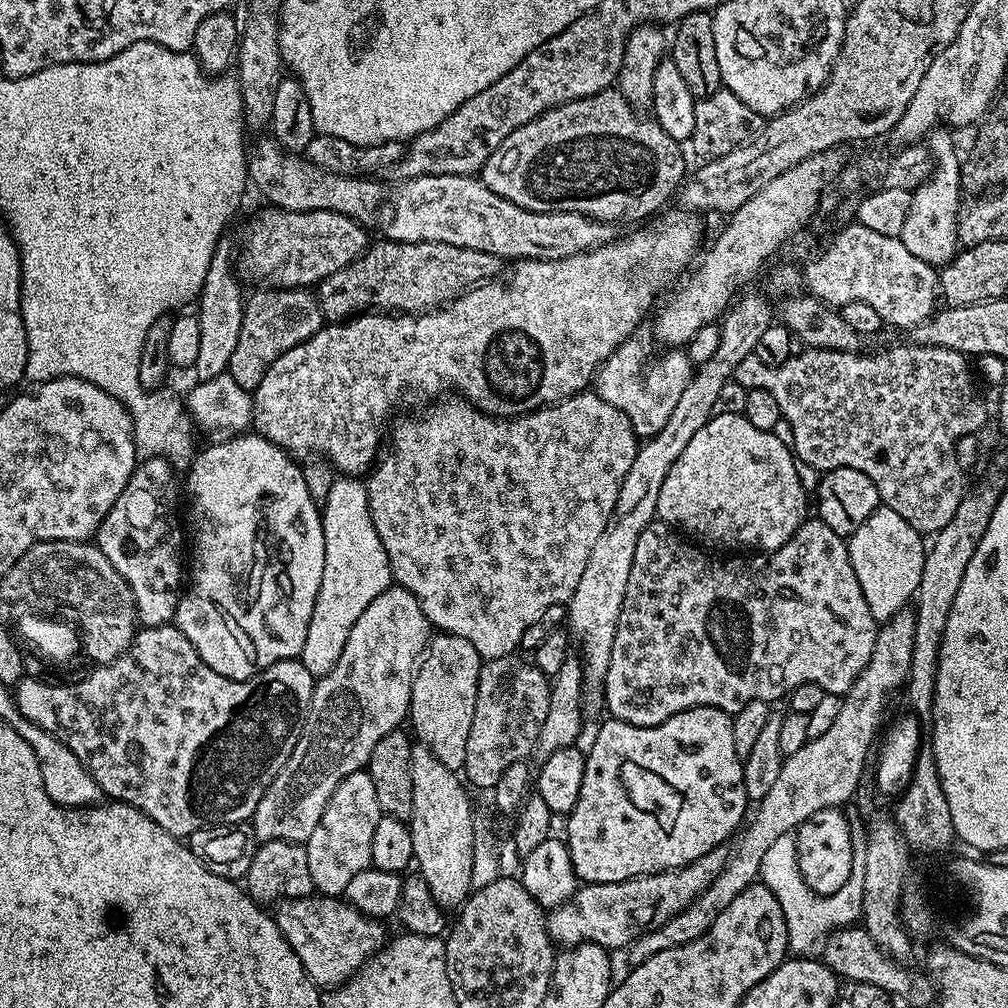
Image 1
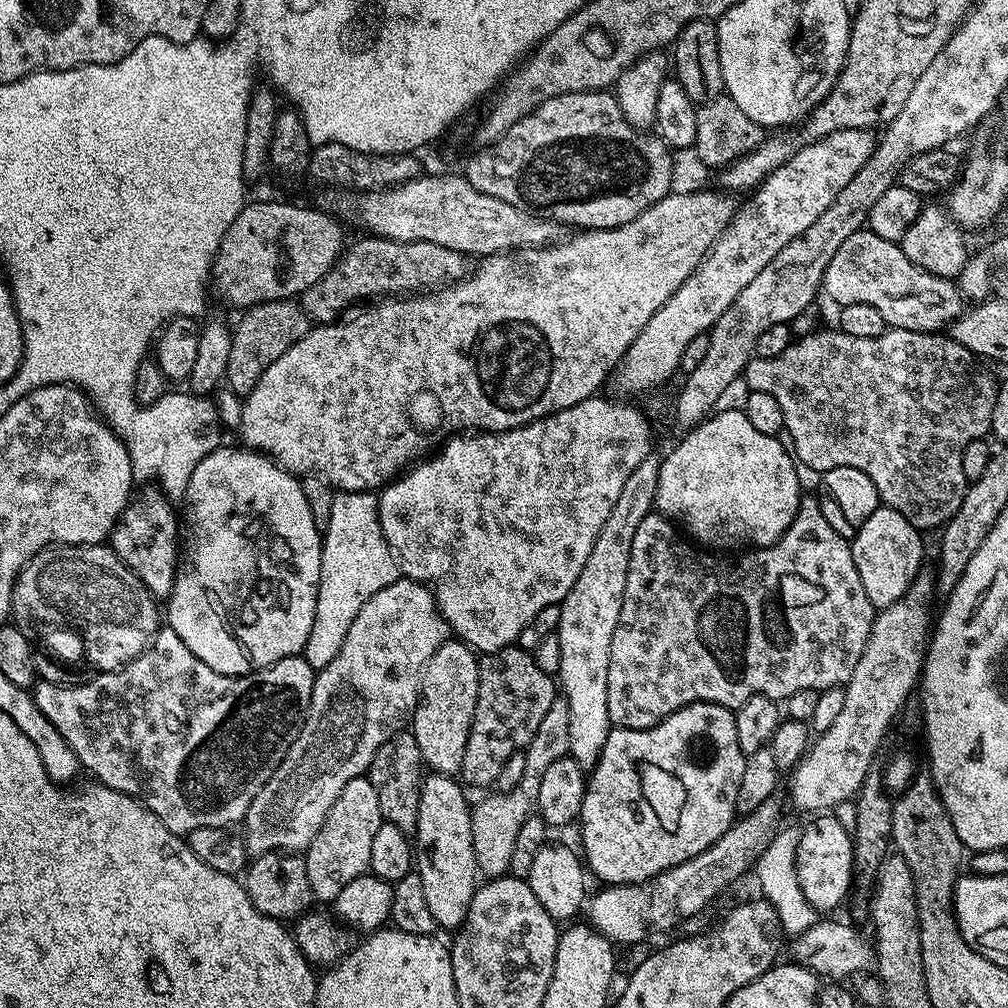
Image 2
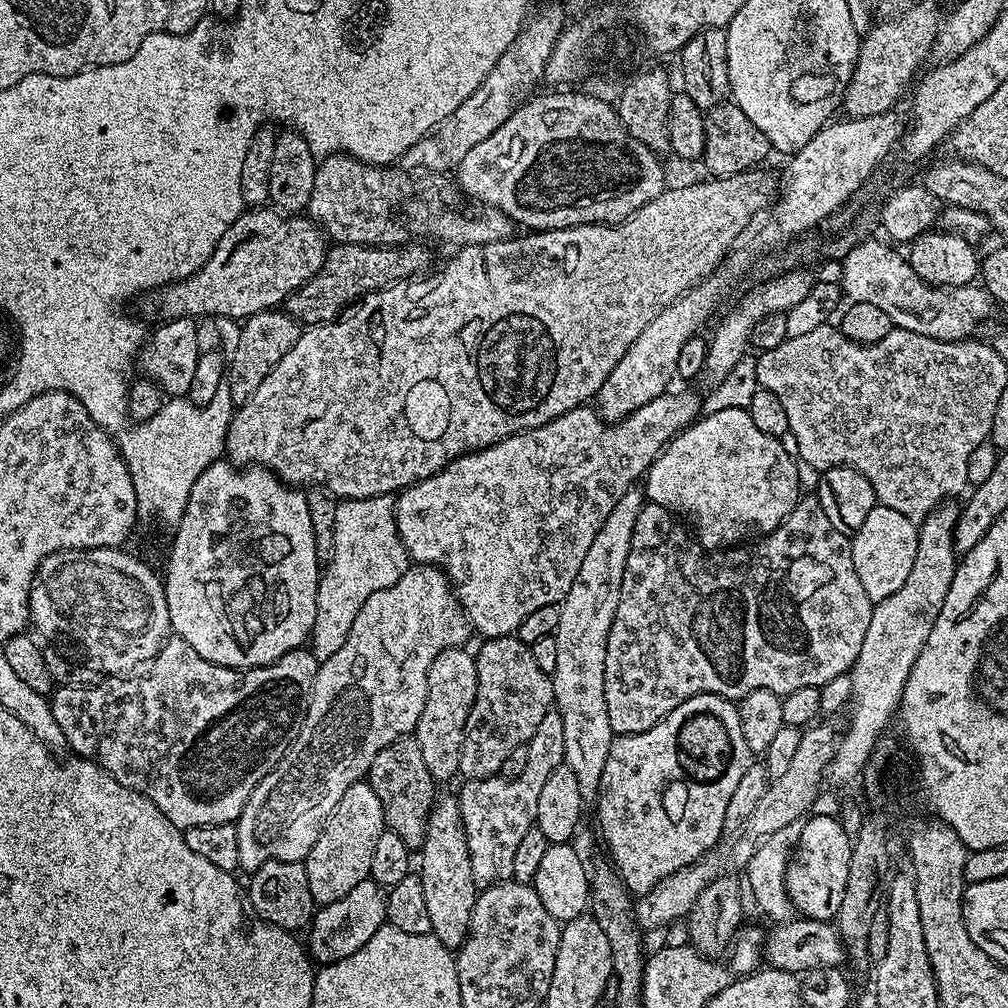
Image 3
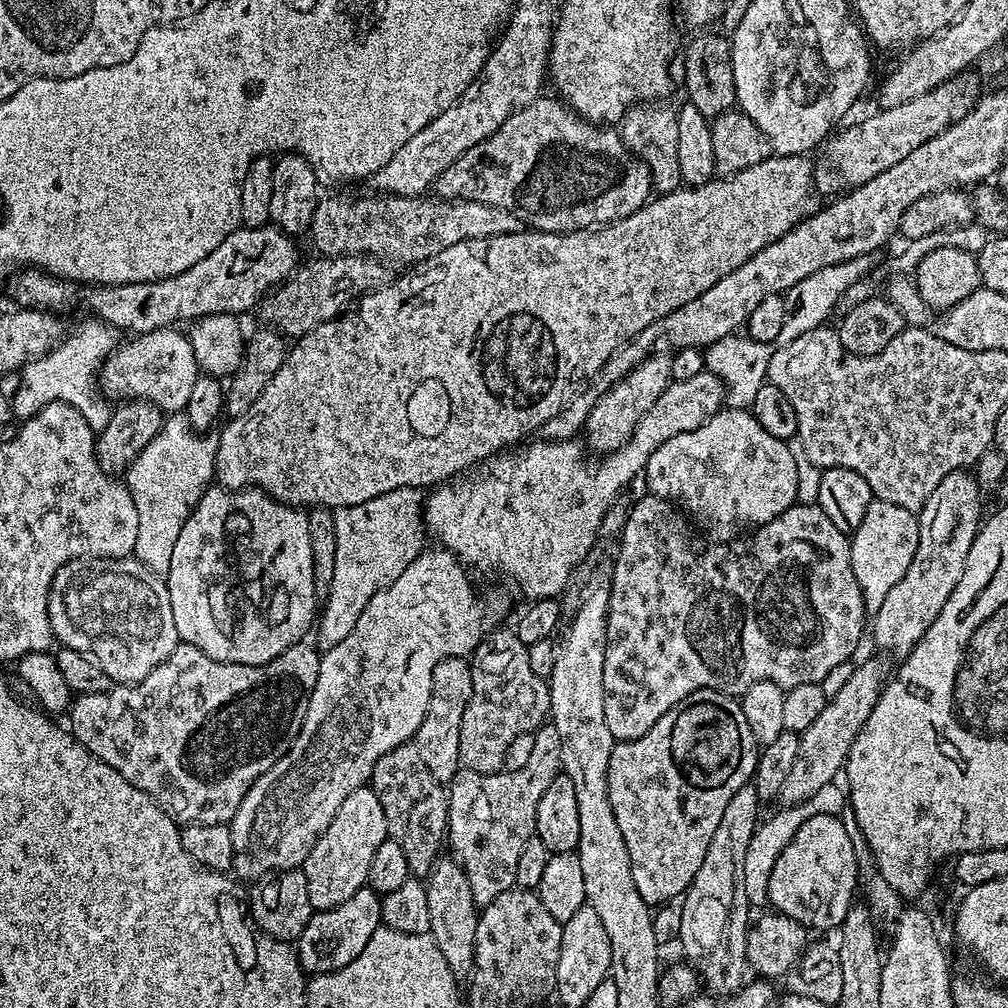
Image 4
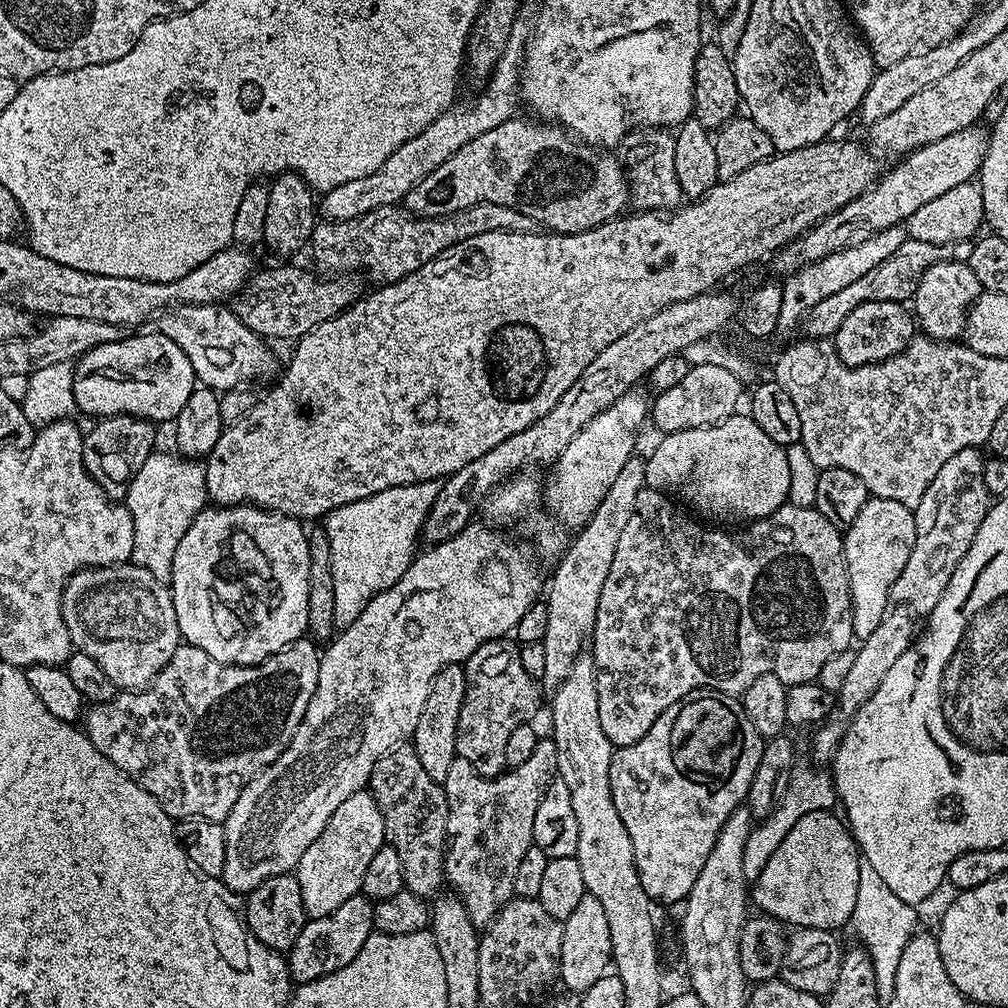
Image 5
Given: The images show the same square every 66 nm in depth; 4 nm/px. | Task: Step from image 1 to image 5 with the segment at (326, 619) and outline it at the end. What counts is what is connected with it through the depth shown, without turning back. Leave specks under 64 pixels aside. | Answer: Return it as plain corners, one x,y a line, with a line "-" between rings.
427,480
394,486
328,513
322,527
330,538
337,629
349,628
375,596
382,594
382,590
390,590
390,586
406,574
418,552
416,539
421,539
426,518
443,485
444,480

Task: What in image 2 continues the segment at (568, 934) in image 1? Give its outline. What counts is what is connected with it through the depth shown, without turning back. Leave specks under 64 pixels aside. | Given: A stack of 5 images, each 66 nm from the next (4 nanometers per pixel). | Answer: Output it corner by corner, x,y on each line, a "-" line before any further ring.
774,795
763,800
753,812
741,815
731,824
726,830
726,834
722,834
722,838
718,838
718,842
714,842
709,848
702,850
697,856
686,862
673,864
666,871
660,872
656,876
649,876
641,884
614,884
601,887
601,892
596,892
593,896
591,893
586,900
587,923
596,931
601,932
607,940
612,941
613,945
620,946
620,944
640,944
643,940
658,935
659,932
668,932
671,928
679,929
685,920
699,917
701,915
699,912
727,884
734,883
747,868
749,871
760,859
762,850
766,850
766,846
772,841
772,837
776,835
782,824
780,821
780,799
779,795

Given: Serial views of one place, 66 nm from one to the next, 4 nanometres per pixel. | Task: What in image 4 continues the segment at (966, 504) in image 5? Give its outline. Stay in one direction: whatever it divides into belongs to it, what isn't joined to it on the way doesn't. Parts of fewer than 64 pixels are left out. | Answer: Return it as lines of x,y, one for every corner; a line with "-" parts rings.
968,470
946,474
946,478
938,482
934,494
926,498
922,510
918,513
918,550
914,550
914,558
910,566
906,566
902,582
898,582
890,589
890,594
886,594
882,606
878,606
870,620
870,636
876,639
878,647
889,648
897,658
907,656
912,647
926,634
926,630
930,630
934,618
942,614
942,606
946,606
950,594
954,594
954,586
958,586
958,578
962,578
962,570
966,566
966,554
970,554
970,546
976,533
980,531
980,499
982,493
976,485
976,477

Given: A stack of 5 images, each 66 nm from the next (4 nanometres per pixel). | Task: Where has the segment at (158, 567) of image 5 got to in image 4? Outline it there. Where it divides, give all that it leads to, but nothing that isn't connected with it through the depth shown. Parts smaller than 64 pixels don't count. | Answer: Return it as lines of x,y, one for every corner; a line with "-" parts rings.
172,414
164,421
163,428
156,433
156,437
153,438
150,443
145,446
139,454
134,458
134,462
128,465
128,471
126,473
126,483
128,485
128,493
134,498
134,510
138,510
138,542
136,543
136,550
134,553
135,559
139,560
141,564
144,564
155,576
161,578
167,577
170,570
170,557
174,555
174,542
178,542
178,534
182,534
182,526
186,526
186,518
190,518
190,514
194,510
194,506
199,502
200,495
204,493
204,489
209,487
213,483
216,475
216,441
217,437
212,434
201,434
196,432
188,424
187,419
180,414

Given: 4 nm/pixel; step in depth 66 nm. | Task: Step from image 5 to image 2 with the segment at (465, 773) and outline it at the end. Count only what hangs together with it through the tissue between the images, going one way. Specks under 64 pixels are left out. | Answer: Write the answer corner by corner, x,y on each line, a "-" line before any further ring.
558,698
550,702
550,710
546,710
541,724
538,725
538,734
528,744
524,757
526,770
522,773
522,782
514,786
514,790
502,792
493,791
493,796
485,800
475,801
472,808
472,833
474,834
474,854
479,875
484,878
495,878
505,875
510,866
510,854
514,854
514,842
518,839
518,830
522,822
533,815
538,798
538,786
542,782
542,774
558,758
568,755
570,746
570,710
568,702

